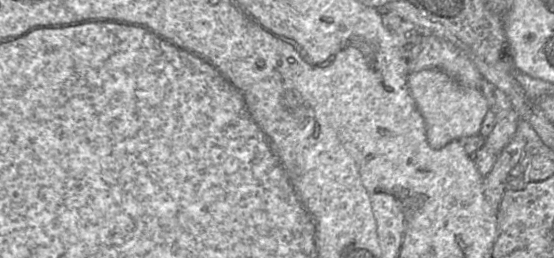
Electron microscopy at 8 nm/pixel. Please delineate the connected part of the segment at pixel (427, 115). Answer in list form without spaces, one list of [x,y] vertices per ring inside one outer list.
[[[437,69],[409,73],[407,83],[424,119],[427,141],[433,149],[440,149],[453,140],[479,133],[484,116],[489,110],[488,101],[479,89],[463,86]]]

